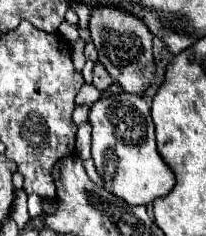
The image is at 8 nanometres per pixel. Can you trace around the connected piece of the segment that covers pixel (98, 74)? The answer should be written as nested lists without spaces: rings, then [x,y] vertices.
[[[98,62],[98,64],[94,66],[94,78],[92,78],[92,84],[102,92],[102,90],[106,90],[112,82],[114,82],[114,80],[112,80],[110,74],[106,72],[106,68],[102,68],[102,64]]]

